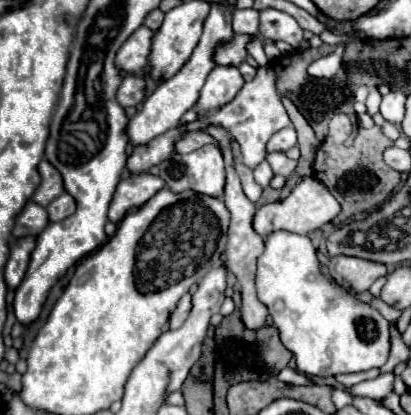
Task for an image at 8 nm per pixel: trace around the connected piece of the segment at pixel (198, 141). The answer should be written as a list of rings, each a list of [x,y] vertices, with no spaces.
[[[187,130],[185,134],[181,134],[177,140],[175,140],[175,152],[177,154],[187,154],[187,152],[193,152],[209,142],[215,142],[209,134],[201,132],[201,130]]]

